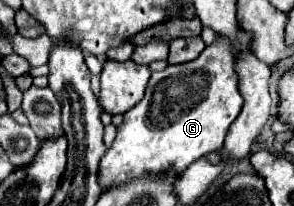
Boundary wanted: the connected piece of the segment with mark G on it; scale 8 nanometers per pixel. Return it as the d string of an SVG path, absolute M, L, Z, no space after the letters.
M239 29L239 33L235 35L235 43L231 43L229 37L217 37L211 45L207 45L201 51L197 59L175 67L169 65L167 69L153 73L145 97L123 115L123 123L117 127L117 137L99 163L101 189L109 189L117 183L123 183L125 179L139 177L147 171L179 173L199 157L205 157L215 149L221 149L229 125L237 119L245 103L239 93L239 75L235 71L235 61L239 61L241 53L251 51L251 41L251 33Z

